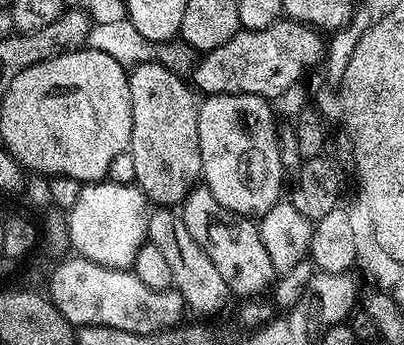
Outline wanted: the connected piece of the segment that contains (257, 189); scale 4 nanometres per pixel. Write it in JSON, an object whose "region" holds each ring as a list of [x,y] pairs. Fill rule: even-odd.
{"region":[[[213,93],[199,102],[198,111],[198,143],[202,155],[202,181],[209,191],[230,211],[243,217],[259,218],[270,207],[281,200],[280,188],[286,185],[279,159],[279,143],[277,141],[278,121],[272,118],[274,109],[265,98],[246,95],[245,93]]]}

